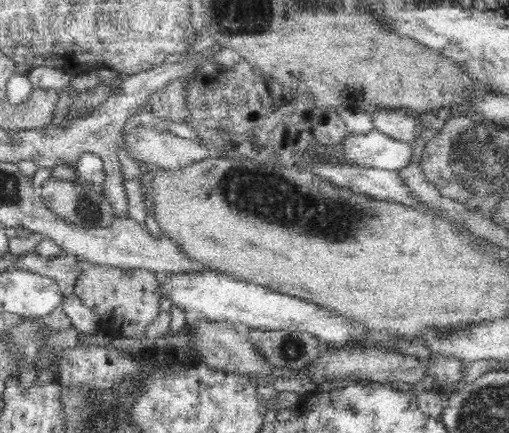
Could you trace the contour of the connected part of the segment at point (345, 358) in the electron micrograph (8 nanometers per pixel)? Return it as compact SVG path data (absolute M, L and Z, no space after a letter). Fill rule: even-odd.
M332 348L318 357L314 365L308 371L308 377L312 379L316 390L340 383L357 383L360 380L375 382L398 382L416 384L423 381L424 367L421 361L415 356L407 356L396 352L386 352L384 350L374 350L374 348Z

